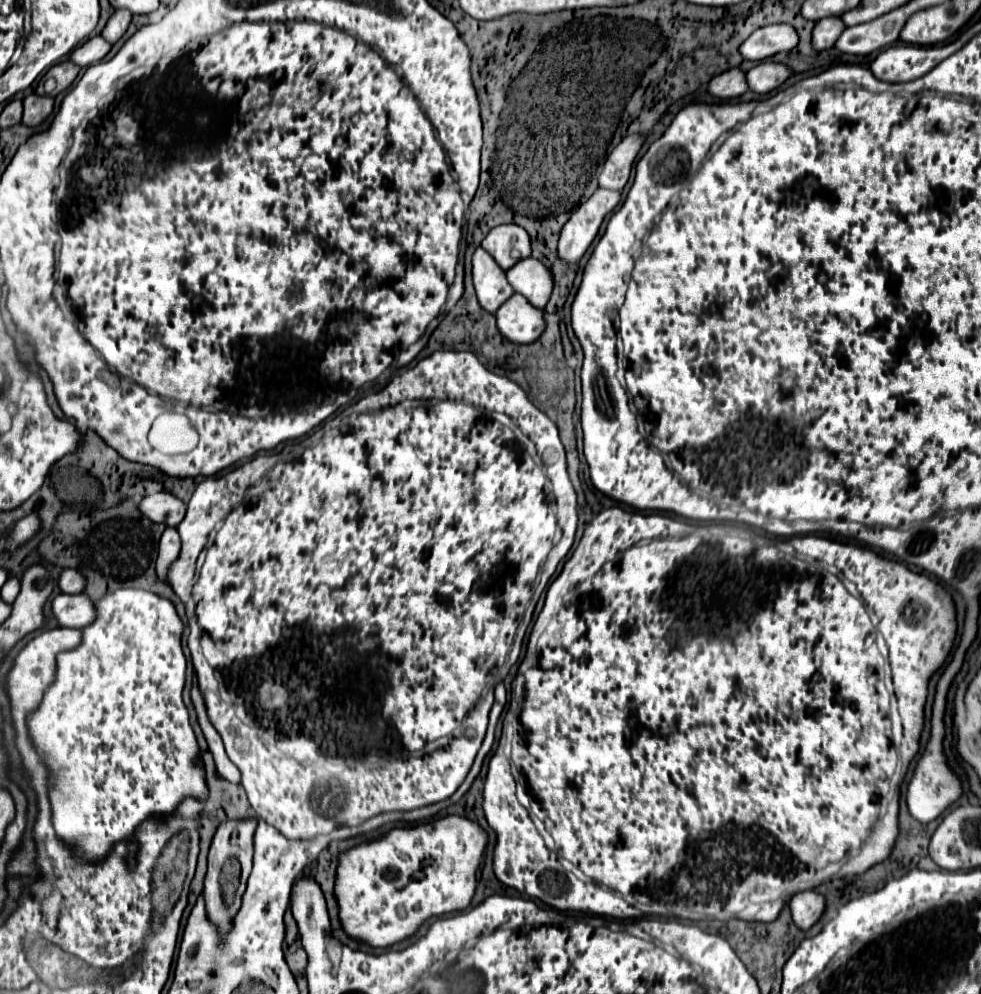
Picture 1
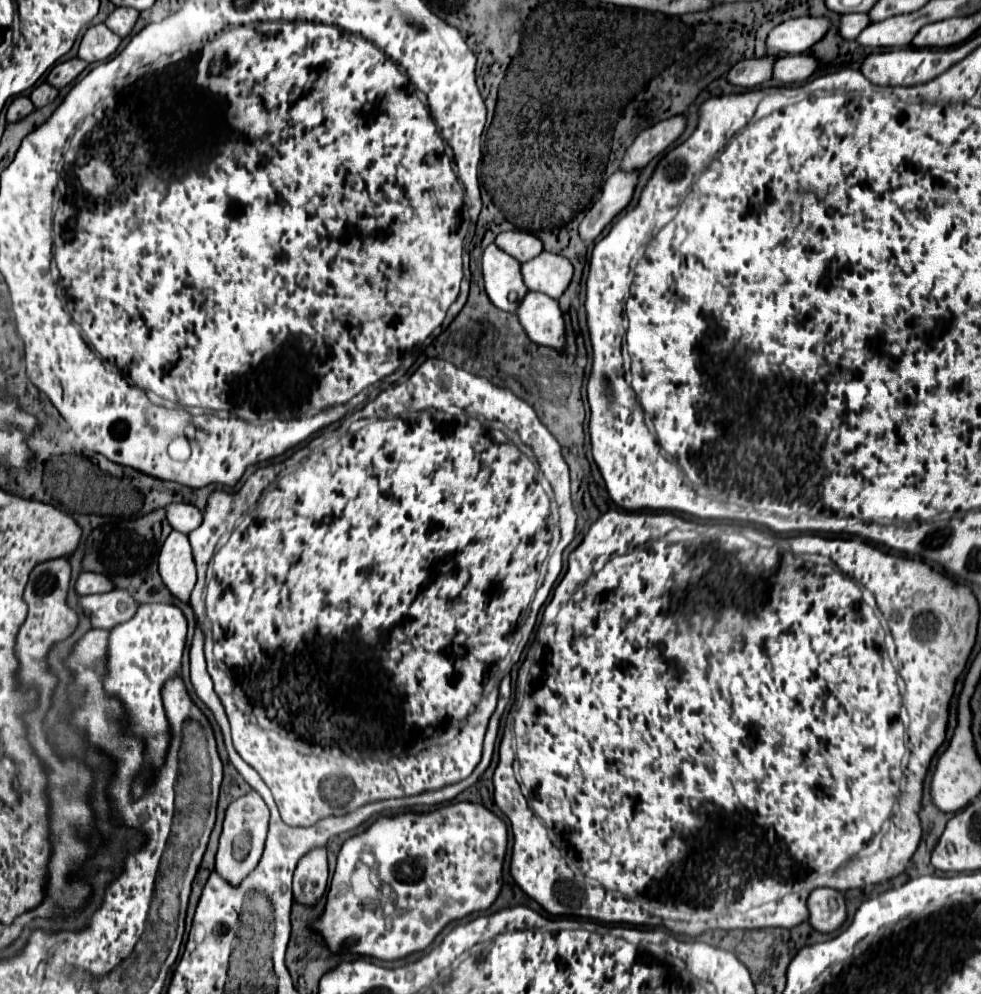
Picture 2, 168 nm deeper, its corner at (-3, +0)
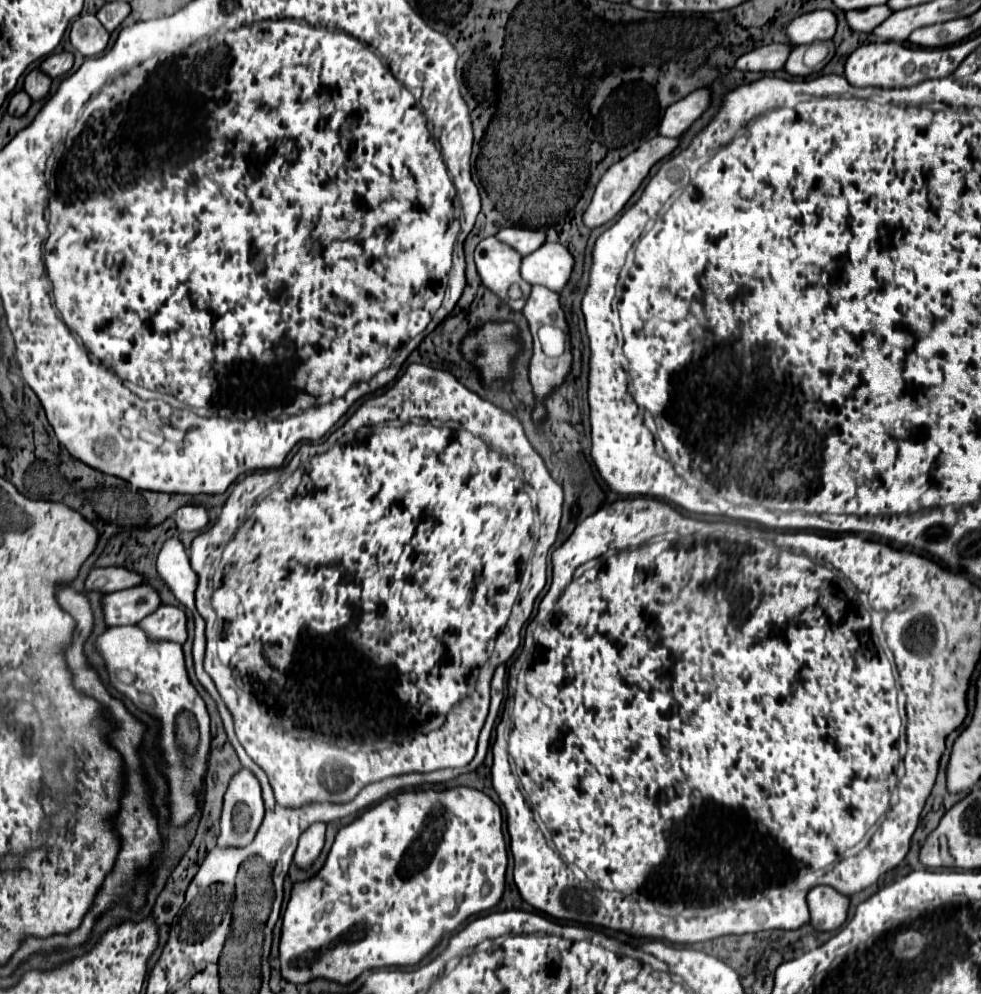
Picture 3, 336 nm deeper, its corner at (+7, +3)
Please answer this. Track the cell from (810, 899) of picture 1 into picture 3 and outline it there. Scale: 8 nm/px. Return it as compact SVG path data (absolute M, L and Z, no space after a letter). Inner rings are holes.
M819 885L811 889L807 895L807 903L811 911L811 925L819 931L833 931L847 919L849 897L841 895L833 887Z

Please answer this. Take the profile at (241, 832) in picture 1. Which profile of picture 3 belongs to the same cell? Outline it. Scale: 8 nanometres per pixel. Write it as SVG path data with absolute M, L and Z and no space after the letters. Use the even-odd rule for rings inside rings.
M241 769L233 775L225 793L217 845L241 847L251 843L263 821L263 811L259 779L249 769Z

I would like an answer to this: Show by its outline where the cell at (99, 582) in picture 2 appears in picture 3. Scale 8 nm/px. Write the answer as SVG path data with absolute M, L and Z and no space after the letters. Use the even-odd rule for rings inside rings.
M103 567L103 569L91 569L87 577L87 589L97 589L103 593L113 593L117 589L129 589L143 585L145 577L137 571L129 571L125 567Z

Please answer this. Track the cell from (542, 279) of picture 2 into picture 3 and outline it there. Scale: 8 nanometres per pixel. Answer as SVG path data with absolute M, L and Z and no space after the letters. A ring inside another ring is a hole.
M545 243L531 255L523 257L521 275L531 285L543 285L561 293L573 271L573 255L561 243Z

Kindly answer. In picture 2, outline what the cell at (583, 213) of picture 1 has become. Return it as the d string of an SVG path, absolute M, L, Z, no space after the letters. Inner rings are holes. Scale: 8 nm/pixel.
M615 172L611 178L607 178L601 198L579 224L579 238L585 244L591 244L603 232L603 228L629 204L637 184L637 176L639 172Z

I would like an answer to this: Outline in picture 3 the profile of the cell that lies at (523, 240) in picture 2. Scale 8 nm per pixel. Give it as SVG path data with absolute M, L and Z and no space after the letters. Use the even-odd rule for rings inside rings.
M513 227L513 229L501 229L497 233L497 239L511 245L513 249L517 249L525 257L545 243L545 233L543 231L533 231L533 229Z

